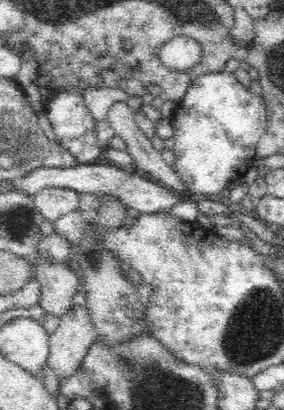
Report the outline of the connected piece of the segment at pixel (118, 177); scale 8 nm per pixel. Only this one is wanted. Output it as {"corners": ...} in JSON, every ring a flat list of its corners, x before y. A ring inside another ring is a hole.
{"corners":[[105,162,77,164,74,167,66,167,66,169,56,168,38,168,26,174,16,183,18,191,25,193,31,198,38,195,44,187,61,187,62,189,71,189,78,193,94,194,98,197,108,194,118,198,122,204,126,204,128,208,133,208,142,214,160,214,161,212,172,209,174,205,187,200,186,197,176,194,176,192,164,188,160,184,150,182,146,178,134,173,128,168,118,165,108,164]]}

